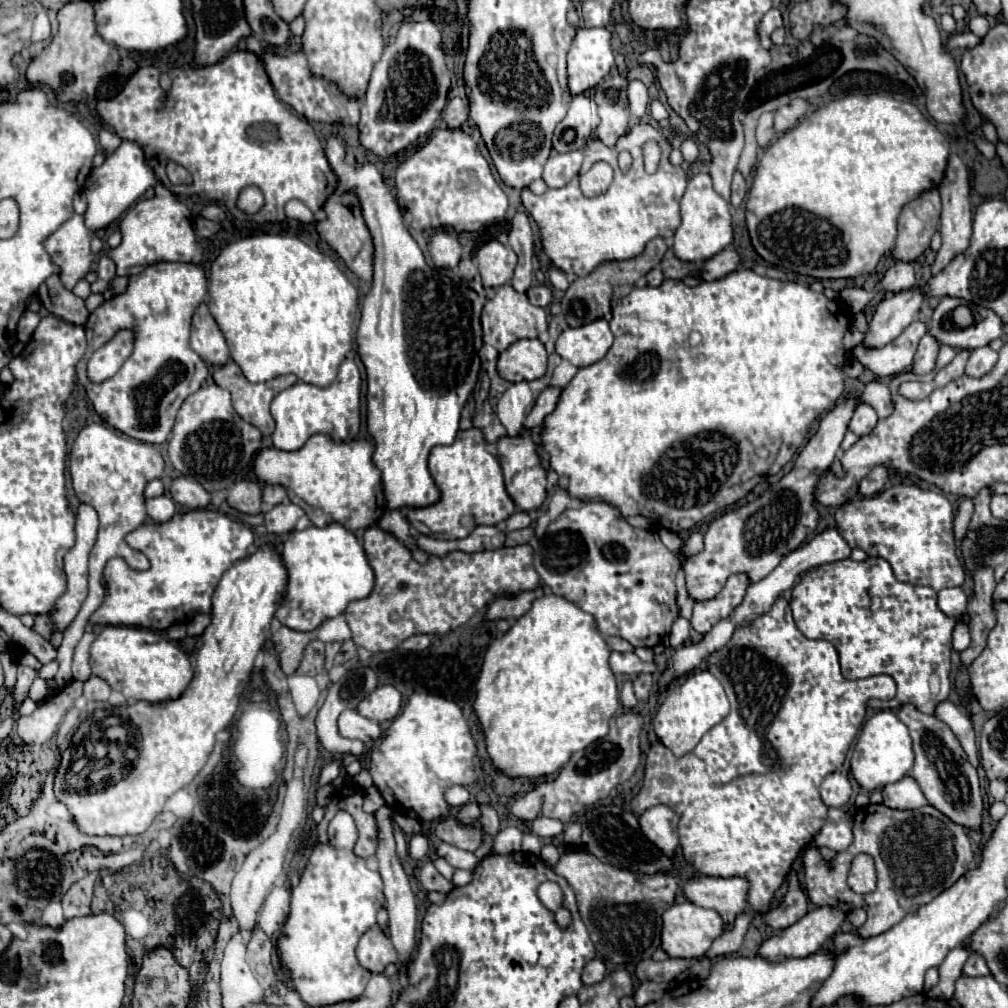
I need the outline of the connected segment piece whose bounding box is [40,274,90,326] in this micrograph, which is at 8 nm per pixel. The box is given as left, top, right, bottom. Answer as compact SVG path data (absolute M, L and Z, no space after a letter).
M52 274L46 282L44 282L44 288L46 290L40 290L40 300L42 304L48 308L48 312L52 312L54 316L66 320L66 322L72 322L72 324L78 324L78 326L84 326L86 318L88 318L88 310L86 310L86 304L82 302L82 298L74 296L72 292L68 292L62 282L58 280L56 274Z

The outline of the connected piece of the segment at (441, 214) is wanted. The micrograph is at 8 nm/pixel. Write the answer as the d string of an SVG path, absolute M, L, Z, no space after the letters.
M436 130L426 146L398 166L394 180L404 222L414 230L450 226L454 232L476 232L480 226L504 218L508 210L508 196L494 180L476 142L462 130Z

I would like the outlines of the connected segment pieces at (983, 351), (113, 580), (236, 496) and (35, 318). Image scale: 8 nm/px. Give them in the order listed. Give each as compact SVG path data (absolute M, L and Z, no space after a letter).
M990 346L984 348L976 348L970 352L970 360L966 364L966 374L970 378L980 378L984 374L988 374L998 362L998 352L994 352Z
M190 510L182 514L174 514L168 522L162 524L142 524L136 532L128 534L128 544L132 548L144 552L150 560L150 568L146 572L132 572L124 560L110 560L104 568L108 580L108 592L104 596L102 606L92 614L92 624L122 624L122 626L142 626L152 630L166 630L176 622L188 622L200 612L210 612L212 594L218 586L222 574L238 560L248 556L248 548L254 542L254 534L248 526L230 520L222 512L214 510Z
M240 480L228 490L228 504L244 514L260 514L262 488L252 480Z
M24 312L24 316L18 322L18 328L16 328L16 338L20 342L28 342L32 332L36 330L38 322L40 322L40 316L36 312Z

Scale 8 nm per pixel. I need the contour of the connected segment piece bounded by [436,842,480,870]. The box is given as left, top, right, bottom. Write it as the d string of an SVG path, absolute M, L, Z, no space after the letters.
M440 842L438 848L436 848L436 854L440 858L444 858L452 868L464 868L464 870L474 870L478 866L478 858L468 852L468 850L460 850L452 844L446 844L446 842Z

